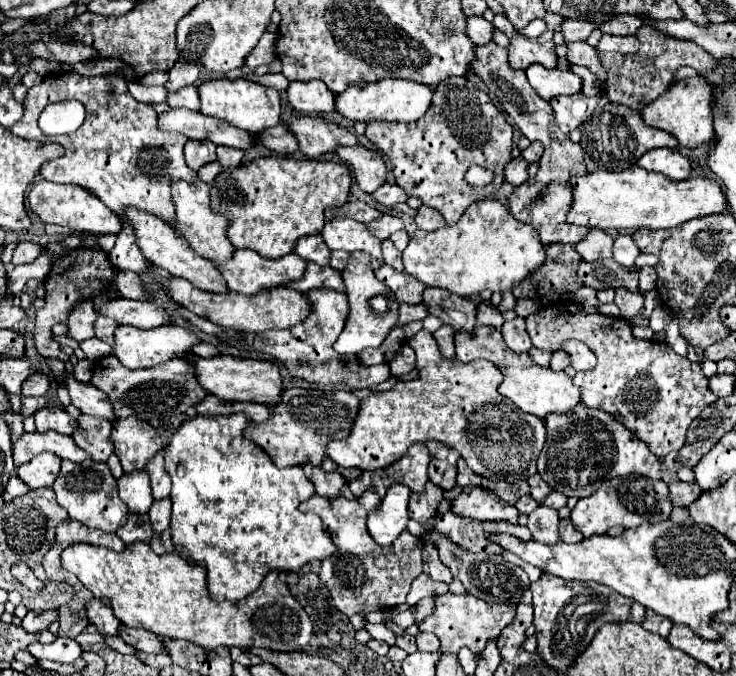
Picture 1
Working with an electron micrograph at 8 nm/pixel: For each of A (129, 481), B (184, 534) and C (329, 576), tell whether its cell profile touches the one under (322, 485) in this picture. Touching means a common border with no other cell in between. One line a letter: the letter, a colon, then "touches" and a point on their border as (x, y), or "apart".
A: apart
B: touches (308, 478)
C: touches (326, 496)

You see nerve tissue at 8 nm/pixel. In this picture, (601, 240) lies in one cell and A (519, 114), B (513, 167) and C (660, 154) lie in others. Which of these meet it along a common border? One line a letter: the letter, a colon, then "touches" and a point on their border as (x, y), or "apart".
A: touches (582, 238)
B: apart
C: apart

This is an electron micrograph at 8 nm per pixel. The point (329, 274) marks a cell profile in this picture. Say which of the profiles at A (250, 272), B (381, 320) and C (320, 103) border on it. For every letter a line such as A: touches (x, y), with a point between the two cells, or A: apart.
A: touches (300, 276)
B: touches (342, 281)
C: apart

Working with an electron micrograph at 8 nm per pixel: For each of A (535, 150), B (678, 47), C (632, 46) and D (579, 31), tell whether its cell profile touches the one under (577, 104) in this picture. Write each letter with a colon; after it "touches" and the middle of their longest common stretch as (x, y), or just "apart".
A: apart
B: touches (605, 96)
C: apart
D: apart

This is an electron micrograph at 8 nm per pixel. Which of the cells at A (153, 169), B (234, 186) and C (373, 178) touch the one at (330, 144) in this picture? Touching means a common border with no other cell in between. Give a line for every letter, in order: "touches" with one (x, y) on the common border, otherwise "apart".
A: apart
B: touches (313, 158)
C: touches (344, 145)

